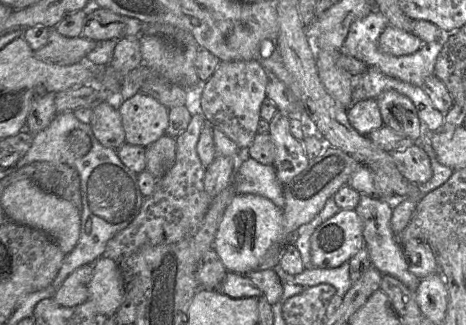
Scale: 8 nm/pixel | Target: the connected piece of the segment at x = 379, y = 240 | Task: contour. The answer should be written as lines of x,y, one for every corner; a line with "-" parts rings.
360,195
359,203
354,210
362,221
364,247
367,249
371,266
374,266
382,275
395,277
410,291
416,293
421,280
408,270
402,246
391,228
393,209
390,204
385,199

